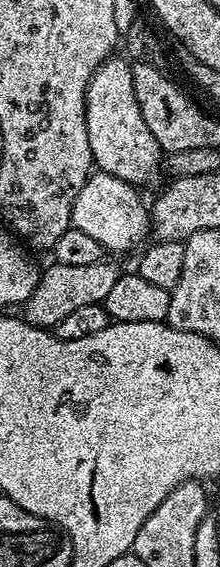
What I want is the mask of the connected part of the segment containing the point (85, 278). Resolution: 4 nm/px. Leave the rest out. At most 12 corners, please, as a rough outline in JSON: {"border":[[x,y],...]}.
{"border":[[51,264],[25,303],[53,328],[84,304],[103,303],[120,267]]}

